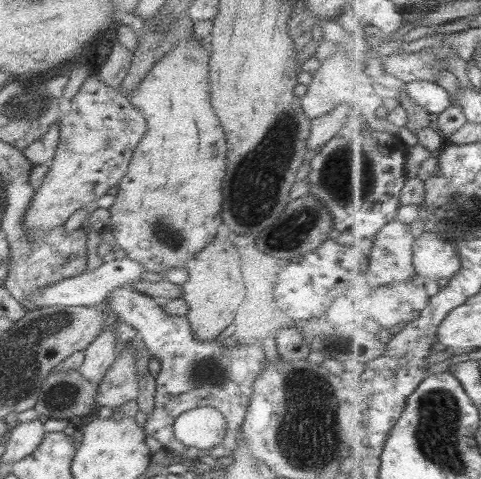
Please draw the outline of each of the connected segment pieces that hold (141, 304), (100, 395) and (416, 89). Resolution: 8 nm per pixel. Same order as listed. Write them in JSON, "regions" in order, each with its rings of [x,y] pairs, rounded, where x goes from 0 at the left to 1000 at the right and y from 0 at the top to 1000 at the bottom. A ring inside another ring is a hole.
{"regions":[[[[270,591],[237,601],[208,639],[214,656],[231,651],[239,668],[270,678],[297,712],[314,747],[326,747],[333,756],[331,779],[320,793],[320,846],[304,868],[299,904],[333,923],[339,937],[372,948],[376,958],[443,962],[466,952],[480,954],[482,939],[493,935],[493,902],[499,902],[528,793],[553,758],[543,722],[495,716],[470,727],[447,710],[410,710],[387,662],[347,658],[335,641],[337,628],[287,610]],[[222,639],[233,649],[222,649]],[[412,848],[449,852],[470,877],[470,908],[447,935],[435,939],[385,931],[360,906],[364,871]]],[[[272,712],[245,733],[235,760],[214,783],[198,820],[200,841],[237,856],[249,843],[283,835],[287,802],[274,745]]],[[[865,167],[844,173],[848,198],[896,238],[915,240],[938,223],[938,205],[925,184],[913,180],[904,169]]]]}

